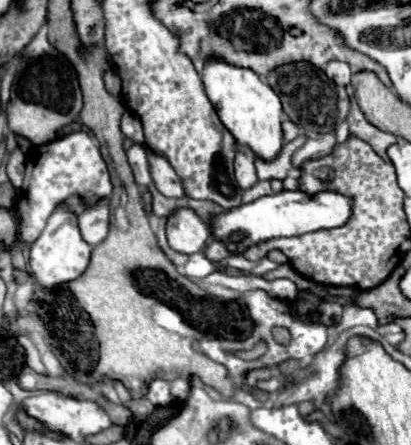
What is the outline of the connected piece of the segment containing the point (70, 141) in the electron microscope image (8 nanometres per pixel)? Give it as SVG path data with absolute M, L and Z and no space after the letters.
M76 131L66 137L54 139L46 145L30 149L26 157L24 185L18 193L18 203L16 203L16 213L20 221L18 239L28 243L36 241L42 229L46 227L48 217L54 213L54 209L72 195L78 195L84 207L94 207L98 199L110 199L112 195L108 167L98 151L96 141L86 131Z

